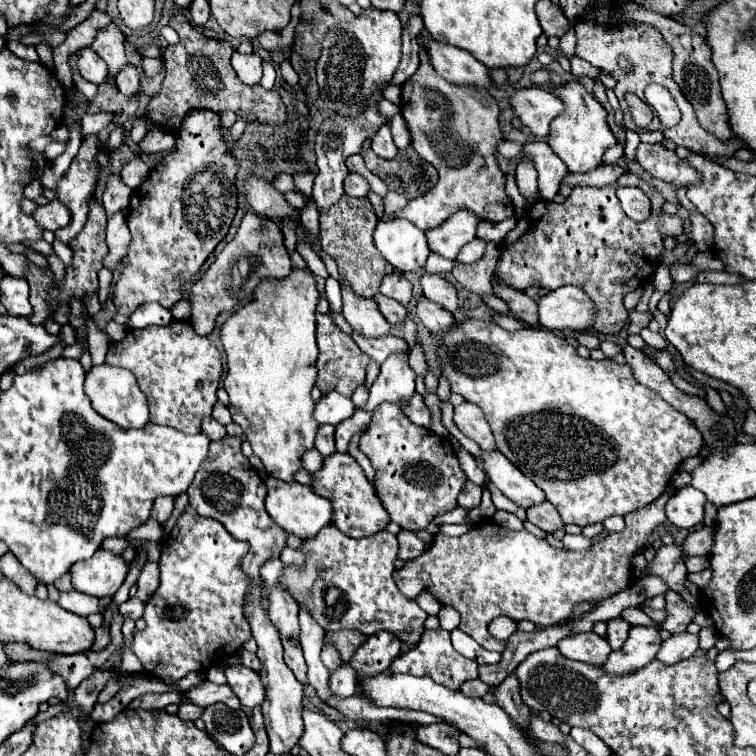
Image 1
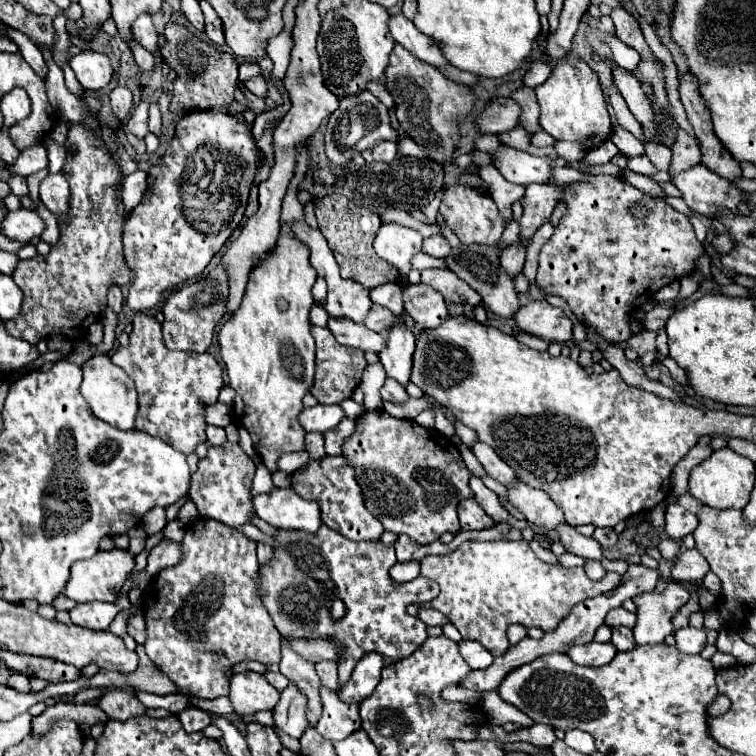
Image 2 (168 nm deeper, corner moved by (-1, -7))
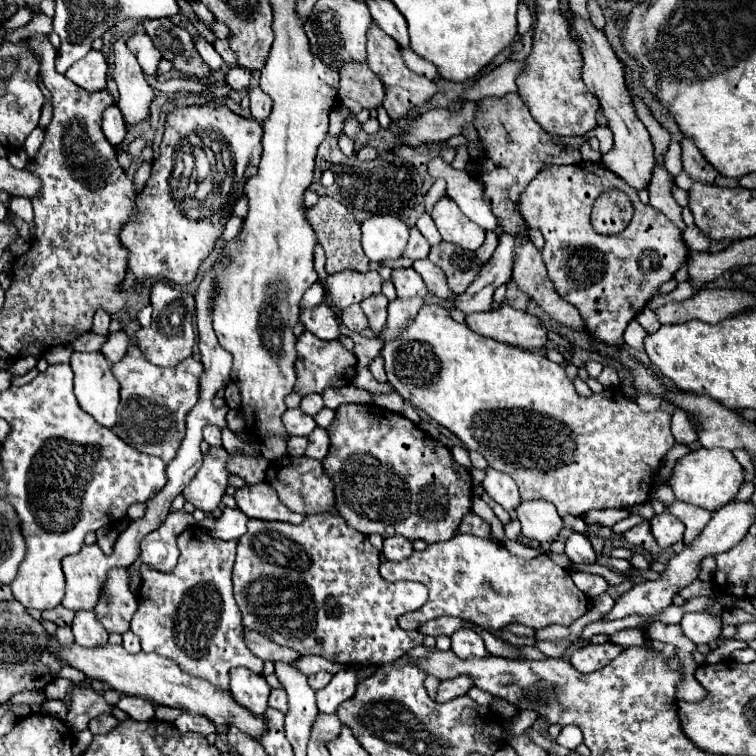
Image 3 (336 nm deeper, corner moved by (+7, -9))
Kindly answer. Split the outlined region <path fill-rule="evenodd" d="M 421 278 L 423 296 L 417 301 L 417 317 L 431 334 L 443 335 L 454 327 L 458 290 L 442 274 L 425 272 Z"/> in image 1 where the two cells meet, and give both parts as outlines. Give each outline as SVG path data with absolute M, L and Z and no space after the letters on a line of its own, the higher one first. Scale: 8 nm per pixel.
M434 271L423 273L420 278L423 296L437 303L444 310L455 314L458 309L458 290L456 287L447 278L444 278L442 274L435 274Z
M422 296L417 301L416 307L420 323L423 323L423 326L428 328L431 334L443 335L444 332L450 330L450 327L455 325L456 319L454 319L454 314L444 310L443 307L425 296Z

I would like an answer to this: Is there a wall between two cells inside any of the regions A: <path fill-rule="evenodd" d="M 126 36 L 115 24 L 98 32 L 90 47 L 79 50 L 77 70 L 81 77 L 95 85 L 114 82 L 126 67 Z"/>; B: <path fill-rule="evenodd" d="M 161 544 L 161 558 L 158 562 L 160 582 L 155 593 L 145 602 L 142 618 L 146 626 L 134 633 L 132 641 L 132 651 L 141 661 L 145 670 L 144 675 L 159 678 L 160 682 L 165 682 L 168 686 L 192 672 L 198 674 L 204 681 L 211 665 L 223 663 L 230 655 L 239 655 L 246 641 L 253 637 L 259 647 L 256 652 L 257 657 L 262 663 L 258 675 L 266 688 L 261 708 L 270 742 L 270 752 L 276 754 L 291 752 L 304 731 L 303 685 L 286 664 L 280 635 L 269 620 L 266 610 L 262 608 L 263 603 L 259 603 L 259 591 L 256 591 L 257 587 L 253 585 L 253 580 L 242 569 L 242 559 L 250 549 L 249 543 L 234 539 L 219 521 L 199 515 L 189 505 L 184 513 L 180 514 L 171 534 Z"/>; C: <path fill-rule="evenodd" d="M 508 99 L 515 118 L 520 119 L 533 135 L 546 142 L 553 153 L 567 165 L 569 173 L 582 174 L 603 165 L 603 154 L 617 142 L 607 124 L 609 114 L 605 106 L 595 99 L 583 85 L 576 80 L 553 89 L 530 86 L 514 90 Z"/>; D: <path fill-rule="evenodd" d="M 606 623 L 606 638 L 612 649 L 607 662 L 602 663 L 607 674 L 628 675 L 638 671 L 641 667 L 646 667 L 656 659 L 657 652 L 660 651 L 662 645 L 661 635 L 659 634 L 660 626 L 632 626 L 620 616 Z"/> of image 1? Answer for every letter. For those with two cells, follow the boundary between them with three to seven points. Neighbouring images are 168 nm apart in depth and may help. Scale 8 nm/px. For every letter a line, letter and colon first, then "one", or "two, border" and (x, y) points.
A: two, border (89, 47), (105, 63), (107, 67), (106, 81)
B: two, border (254, 586), (245, 597), (245, 606), (243, 608), (252, 636)
C: two, border (549, 89), (563, 105), (550, 121), (547, 138)
D: two, border (631, 625), (624, 643), (619, 649), (612, 652)

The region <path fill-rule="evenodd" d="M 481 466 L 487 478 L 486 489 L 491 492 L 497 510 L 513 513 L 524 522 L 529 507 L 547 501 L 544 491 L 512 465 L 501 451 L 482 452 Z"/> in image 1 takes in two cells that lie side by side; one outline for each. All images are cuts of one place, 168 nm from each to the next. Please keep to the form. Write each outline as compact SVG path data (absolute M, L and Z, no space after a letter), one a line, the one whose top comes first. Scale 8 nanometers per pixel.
M501 451L482 452L481 466L487 481L519 507L527 510L547 501L544 491L512 465Z
M486 482L486 489L491 492L492 501L495 505L495 508L498 510L502 510L513 513L513 515L517 515L517 518L524 522L526 520L526 509L523 509L523 507L519 507L516 503L513 503L511 499L508 499L493 485L491 482Z

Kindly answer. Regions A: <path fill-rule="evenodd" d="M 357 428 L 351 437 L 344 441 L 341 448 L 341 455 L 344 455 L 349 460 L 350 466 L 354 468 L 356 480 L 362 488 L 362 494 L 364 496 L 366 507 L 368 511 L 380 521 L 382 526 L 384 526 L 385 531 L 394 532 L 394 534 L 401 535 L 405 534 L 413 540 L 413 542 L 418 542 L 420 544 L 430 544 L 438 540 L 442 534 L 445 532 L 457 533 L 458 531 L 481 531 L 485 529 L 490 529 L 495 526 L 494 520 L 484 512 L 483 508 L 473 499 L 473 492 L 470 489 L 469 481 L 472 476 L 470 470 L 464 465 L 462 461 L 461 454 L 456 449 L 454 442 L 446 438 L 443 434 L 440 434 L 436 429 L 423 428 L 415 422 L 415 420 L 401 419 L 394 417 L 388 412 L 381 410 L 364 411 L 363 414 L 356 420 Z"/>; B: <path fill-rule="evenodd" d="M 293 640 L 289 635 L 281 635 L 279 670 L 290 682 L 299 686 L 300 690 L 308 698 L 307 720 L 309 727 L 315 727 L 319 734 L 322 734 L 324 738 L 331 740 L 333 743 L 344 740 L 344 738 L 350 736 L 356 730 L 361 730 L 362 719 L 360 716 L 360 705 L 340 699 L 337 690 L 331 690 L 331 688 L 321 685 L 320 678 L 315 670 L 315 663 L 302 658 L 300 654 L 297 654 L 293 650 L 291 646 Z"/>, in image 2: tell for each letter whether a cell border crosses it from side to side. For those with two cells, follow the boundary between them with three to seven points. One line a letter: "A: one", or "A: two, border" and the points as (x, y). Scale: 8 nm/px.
A: two, border (471, 498), (464, 498), (456, 507), (458, 522), (461, 528)
B: two, border (321, 685), (318, 690), (320, 715), (314, 724), (315, 726)

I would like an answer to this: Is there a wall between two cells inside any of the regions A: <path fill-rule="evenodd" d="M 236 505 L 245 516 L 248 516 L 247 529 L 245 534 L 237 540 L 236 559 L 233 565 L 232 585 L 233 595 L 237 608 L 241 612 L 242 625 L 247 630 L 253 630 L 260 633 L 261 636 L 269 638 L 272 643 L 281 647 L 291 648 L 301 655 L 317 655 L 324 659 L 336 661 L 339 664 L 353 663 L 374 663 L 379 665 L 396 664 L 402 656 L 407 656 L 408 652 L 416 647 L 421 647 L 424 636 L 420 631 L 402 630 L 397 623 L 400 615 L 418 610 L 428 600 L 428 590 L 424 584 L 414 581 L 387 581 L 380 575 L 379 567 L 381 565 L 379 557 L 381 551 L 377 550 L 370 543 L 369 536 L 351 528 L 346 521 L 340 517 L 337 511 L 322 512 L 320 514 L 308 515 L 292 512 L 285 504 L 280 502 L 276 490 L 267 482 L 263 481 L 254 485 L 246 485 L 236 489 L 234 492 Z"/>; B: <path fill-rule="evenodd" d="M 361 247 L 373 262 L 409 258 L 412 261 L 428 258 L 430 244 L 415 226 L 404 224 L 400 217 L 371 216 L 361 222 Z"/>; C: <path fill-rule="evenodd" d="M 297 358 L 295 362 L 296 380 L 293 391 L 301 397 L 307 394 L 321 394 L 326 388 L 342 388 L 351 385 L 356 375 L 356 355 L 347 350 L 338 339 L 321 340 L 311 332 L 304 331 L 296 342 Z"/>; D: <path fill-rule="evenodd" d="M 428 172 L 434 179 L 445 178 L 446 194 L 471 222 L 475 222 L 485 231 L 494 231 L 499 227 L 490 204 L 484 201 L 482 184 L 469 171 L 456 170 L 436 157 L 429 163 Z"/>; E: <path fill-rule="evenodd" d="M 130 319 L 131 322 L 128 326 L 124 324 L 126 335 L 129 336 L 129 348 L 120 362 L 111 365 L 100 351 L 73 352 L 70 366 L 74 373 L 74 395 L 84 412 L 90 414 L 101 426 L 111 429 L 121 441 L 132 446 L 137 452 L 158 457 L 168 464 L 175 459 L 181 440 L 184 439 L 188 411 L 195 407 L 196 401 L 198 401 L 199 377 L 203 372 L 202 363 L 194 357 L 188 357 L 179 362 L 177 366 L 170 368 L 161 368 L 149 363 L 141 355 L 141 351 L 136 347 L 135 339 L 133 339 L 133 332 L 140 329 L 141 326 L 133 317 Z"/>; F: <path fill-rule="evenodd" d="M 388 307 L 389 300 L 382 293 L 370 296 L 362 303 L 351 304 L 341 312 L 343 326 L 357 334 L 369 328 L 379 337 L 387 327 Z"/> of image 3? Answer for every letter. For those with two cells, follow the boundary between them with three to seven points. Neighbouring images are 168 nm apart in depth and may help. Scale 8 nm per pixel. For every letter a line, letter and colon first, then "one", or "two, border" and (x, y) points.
A: two, border (305, 517), (298, 523), (258, 519), (256, 517), (249, 519)
B: two, border (409, 227), (408, 238), (403, 248), (402, 256)
C: one
D: one
E: two, border (111, 365), (110, 369), (119, 386), (116, 418), (111, 429)
F: two, border (359, 303), (367, 320), (368, 327)

